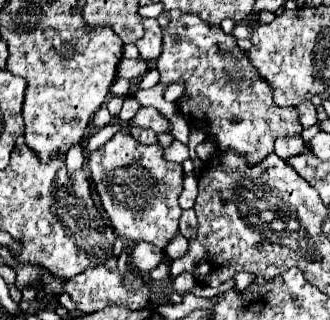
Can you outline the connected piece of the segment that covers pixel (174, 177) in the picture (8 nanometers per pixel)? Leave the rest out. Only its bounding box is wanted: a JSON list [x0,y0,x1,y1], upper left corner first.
[88,126,184,250]

